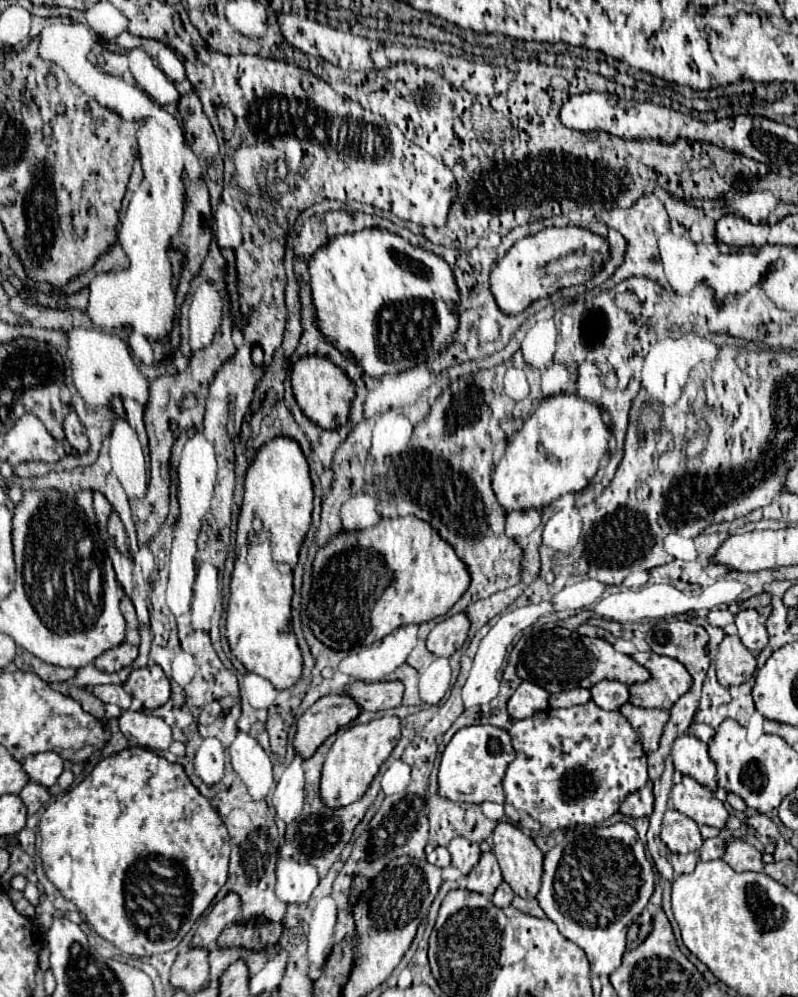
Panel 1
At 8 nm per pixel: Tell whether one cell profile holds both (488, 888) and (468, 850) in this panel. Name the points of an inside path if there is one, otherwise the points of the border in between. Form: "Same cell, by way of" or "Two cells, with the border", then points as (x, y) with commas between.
Two cells, with the border (467, 876), (473, 870), (473, 867), (475, 867), (475, 865), (479, 862), (482, 853)

